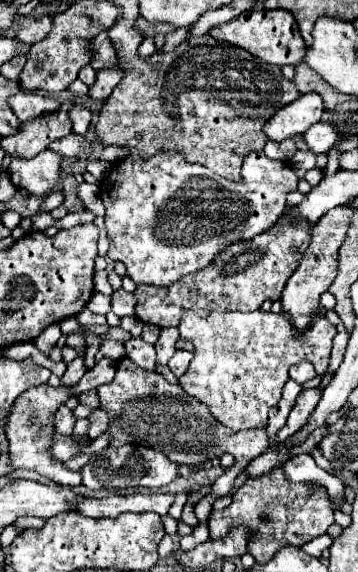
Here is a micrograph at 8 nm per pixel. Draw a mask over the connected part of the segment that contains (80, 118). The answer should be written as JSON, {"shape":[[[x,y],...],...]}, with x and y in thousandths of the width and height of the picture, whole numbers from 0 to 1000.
{"shape":[[[209,187],[209,191],[198,191],[198,208],[204,208],[204,229],[221,236],[237,236],[254,219],[260,198],[237,187]]]}

